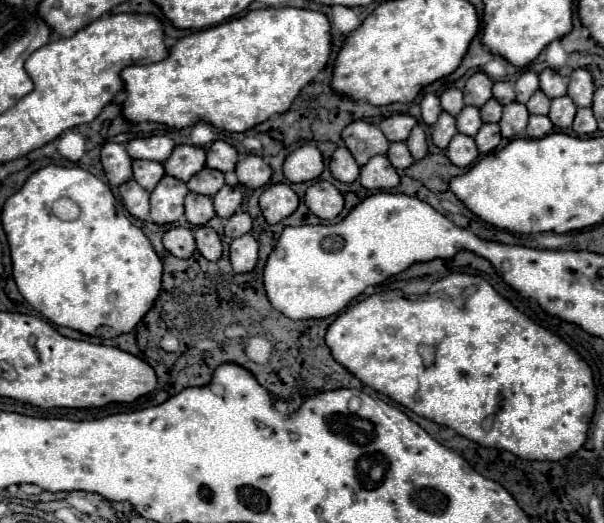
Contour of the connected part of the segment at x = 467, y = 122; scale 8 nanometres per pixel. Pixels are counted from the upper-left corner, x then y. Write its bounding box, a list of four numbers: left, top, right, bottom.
[456,107,482,137]

